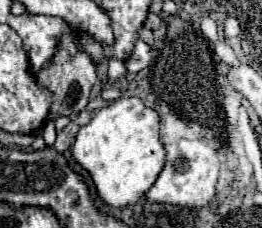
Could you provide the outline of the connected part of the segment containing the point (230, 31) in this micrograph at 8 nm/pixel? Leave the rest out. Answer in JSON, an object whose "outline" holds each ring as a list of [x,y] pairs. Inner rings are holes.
{"outline":[[[232,17],[224,19],[224,29],[222,29],[224,39],[236,37],[236,35],[240,35],[240,33],[242,33],[242,29],[240,29],[240,21],[238,21],[238,19],[232,19]]]}

